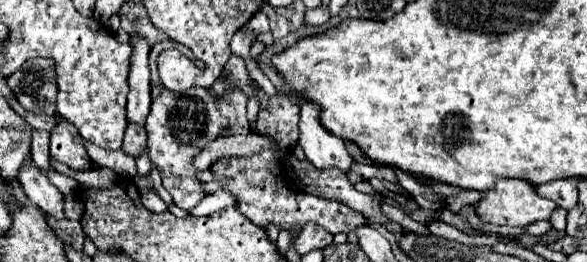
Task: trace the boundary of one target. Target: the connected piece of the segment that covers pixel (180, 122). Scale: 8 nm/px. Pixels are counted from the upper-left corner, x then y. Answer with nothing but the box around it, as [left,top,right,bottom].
[145,39,251,209]

